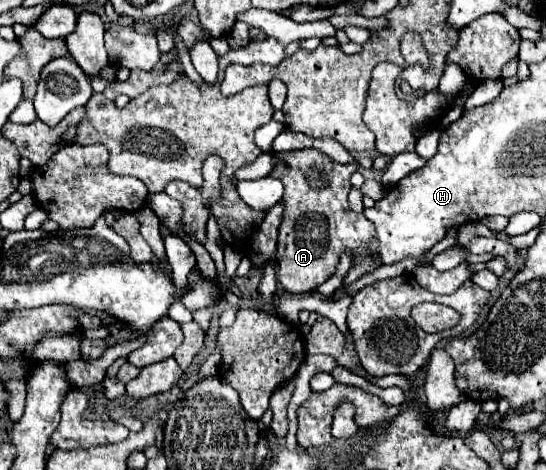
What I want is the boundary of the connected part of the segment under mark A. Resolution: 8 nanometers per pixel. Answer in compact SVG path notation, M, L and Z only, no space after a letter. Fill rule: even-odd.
M303 148L303 150L289 150L289 152L273 152L275 164L269 176L279 178L285 186L285 194L281 198L281 204L285 206L281 226L279 226L279 242L277 242L277 278L282 286L295 295L307 294L315 291L315 286L329 280L339 264L339 256L343 252L357 252L367 242L367 262L355 262L345 274L343 284L351 284L363 274L373 272L377 266L381 266L379 254L377 254L377 236L371 222L349 208L347 194L351 190L351 174L359 170L357 164L335 164L329 160L327 154ZM309 164L317 164L327 180L329 186L323 190L309 188L305 180L305 170Z

